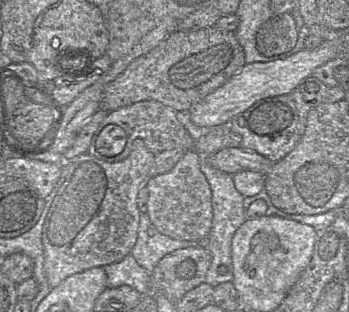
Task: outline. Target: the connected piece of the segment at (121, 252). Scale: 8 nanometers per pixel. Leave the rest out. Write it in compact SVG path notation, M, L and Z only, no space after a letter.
M136 139L129 155L121 161L106 162L85 153L63 163L61 175L65 181L53 200L42 229L44 270L52 289L73 274L119 262L131 253L140 225L137 196L139 189L149 179L155 156L142 140Z

